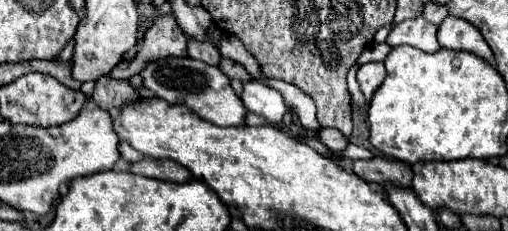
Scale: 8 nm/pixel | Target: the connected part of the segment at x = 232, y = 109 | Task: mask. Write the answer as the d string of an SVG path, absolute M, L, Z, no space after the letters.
M161 57L149 61L141 71L139 77L143 79L143 87L149 89L155 97L165 99L169 103L183 103L191 111L195 111L205 121L211 121L221 127L243 125L245 107L243 101L233 93L229 79L221 73L219 67L195 61L191 57Z

